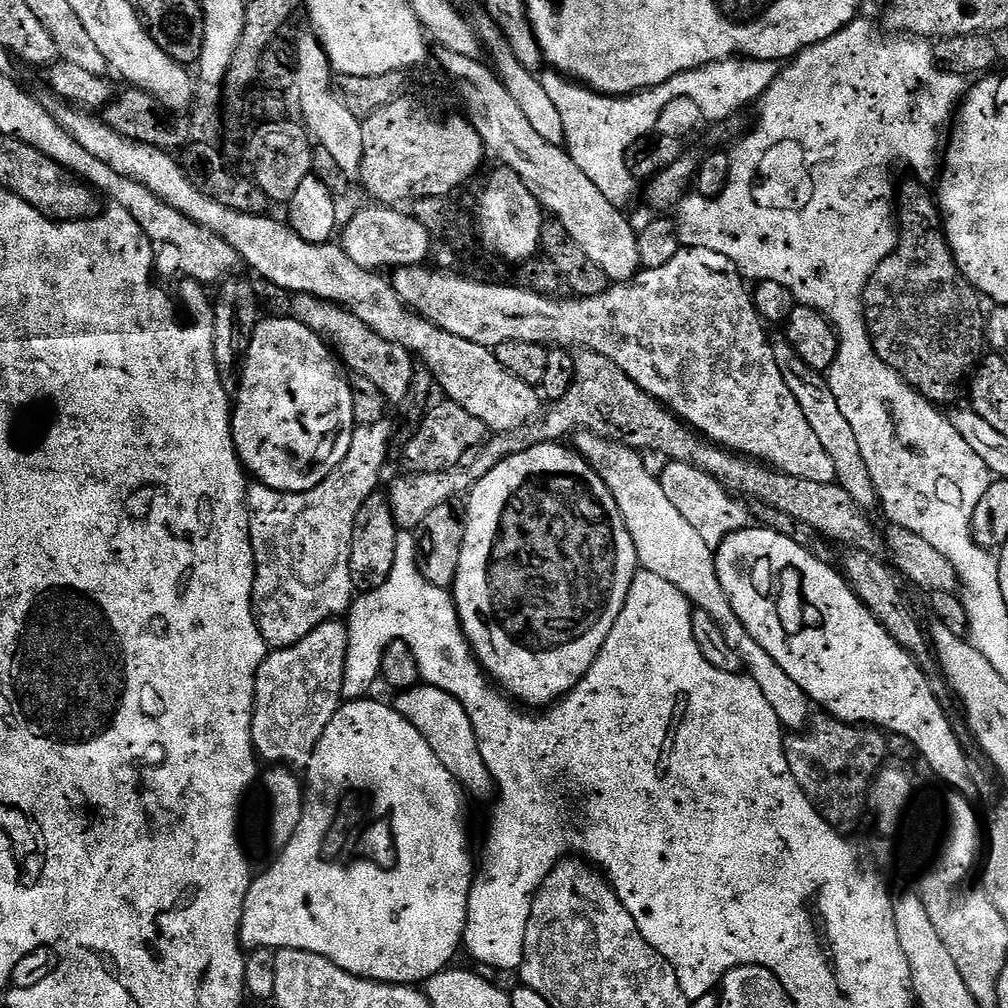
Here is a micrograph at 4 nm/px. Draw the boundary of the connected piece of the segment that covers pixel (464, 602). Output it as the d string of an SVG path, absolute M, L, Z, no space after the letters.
M560 442L539 444L498 462L498 466L494 466L494 470L490 470L482 482L475 484L466 497L466 538L462 542L462 558L458 558L458 574L454 585L456 613L460 615L464 636L468 639L472 653L480 661L481 668L493 681L498 682L513 701L524 706L551 706L557 703L572 691L576 683L588 673L590 666L594 666L610 630L614 630L614 622L618 622L618 614L622 614L622 606L630 594L630 582L634 582L638 571L634 538L630 538L630 530L626 528L614 494L610 494L606 482L602 482L599 474L580 457L579 452L564 446Z

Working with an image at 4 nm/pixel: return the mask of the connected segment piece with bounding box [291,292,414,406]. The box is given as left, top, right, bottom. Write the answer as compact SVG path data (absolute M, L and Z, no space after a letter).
M297 292L292 298L291 319L302 322L302 326L321 336L342 361L345 369L362 378L370 378L370 382L374 382L374 386L378 386L378 390L382 390L382 394L393 405L399 406L406 398L406 392L412 382L414 365L412 353L370 330L370 326L366 326L362 318L346 311L339 304Z

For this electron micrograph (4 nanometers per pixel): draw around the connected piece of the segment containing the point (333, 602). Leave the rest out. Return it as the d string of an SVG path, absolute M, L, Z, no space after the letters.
M391 419L376 422L374 426L358 426L352 435L346 458L314 490L309 492L279 492L259 482L248 486L248 517L250 542L254 550L256 573L252 591L252 613L262 638L269 649L289 648L310 630L322 626L327 620L343 617L352 607L354 589L350 578L350 542L354 538L354 518L362 510L362 502L381 487L380 475L388 460L388 447L392 444Z

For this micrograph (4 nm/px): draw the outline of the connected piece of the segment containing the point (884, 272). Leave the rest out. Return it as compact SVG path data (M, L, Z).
M911 178L898 188L898 239L896 241L896 251L885 258L882 266L874 270L870 282L864 291L864 319L868 321L868 333L872 339L874 350L886 366L890 366L898 373L915 392L925 396L932 404L945 406L944 404L955 405L956 399L960 396L960 383L967 381L971 377L974 369L986 355L986 307L985 301L980 295L980 291L974 287L965 276L960 273L960 268L956 264L956 259L952 253L952 247L944 230L942 219L942 209L938 203L937 197L927 192L925 185L919 179Z

